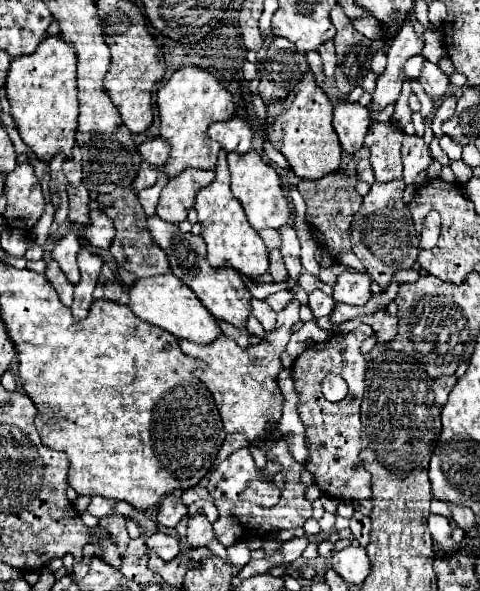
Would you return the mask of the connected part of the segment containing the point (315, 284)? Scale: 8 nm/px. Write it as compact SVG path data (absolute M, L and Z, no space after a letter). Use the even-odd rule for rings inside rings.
M305 272L304 274L302 274L297 282L299 282L299 285L306 291L307 294L316 289L320 289L326 294L332 296L332 287L319 281L318 278L314 277L310 273Z

